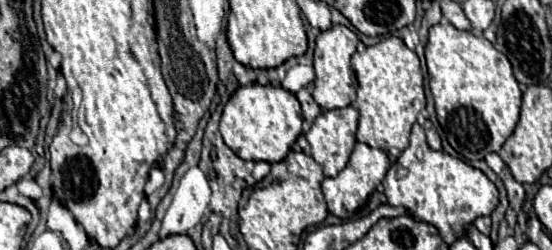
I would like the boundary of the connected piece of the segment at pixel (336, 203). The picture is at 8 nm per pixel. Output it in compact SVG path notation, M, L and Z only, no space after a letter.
M356 143L348 165L336 177L326 177L322 181L322 193L328 203L328 211L342 220L354 217L356 209L362 207L368 201L368 197L376 191L376 187L382 183L388 167L390 167L390 161L386 151L372 149L364 143Z

